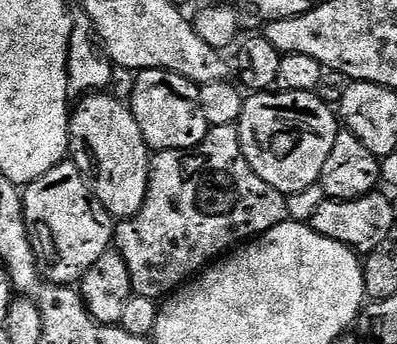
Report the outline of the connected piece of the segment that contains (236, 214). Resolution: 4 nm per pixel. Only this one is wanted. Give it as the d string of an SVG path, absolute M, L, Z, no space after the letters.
M232 133L209 134L199 147L187 153L158 151L151 156L144 207L135 217L117 222L114 227L114 247L130 269L135 294L163 300L213 261L219 260L229 249L255 240L289 218L289 200L255 175L242 153L239 138L228 134Z

